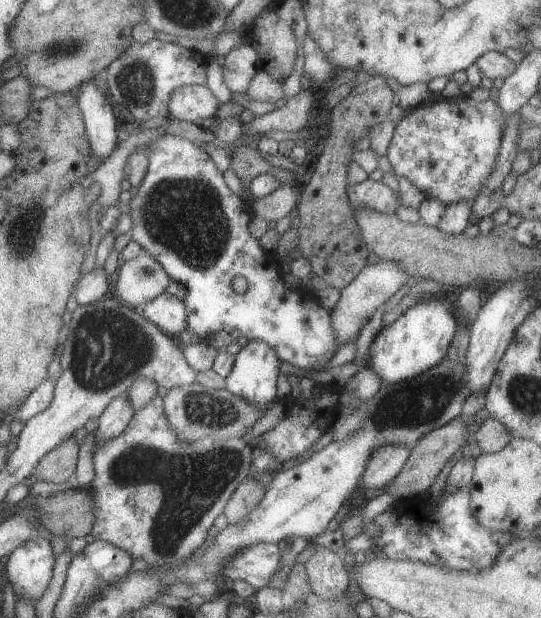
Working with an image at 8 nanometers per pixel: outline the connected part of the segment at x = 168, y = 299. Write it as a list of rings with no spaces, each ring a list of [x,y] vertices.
[[[167,292],[142,304],[138,311],[163,333],[175,339],[188,326],[184,303]]]

